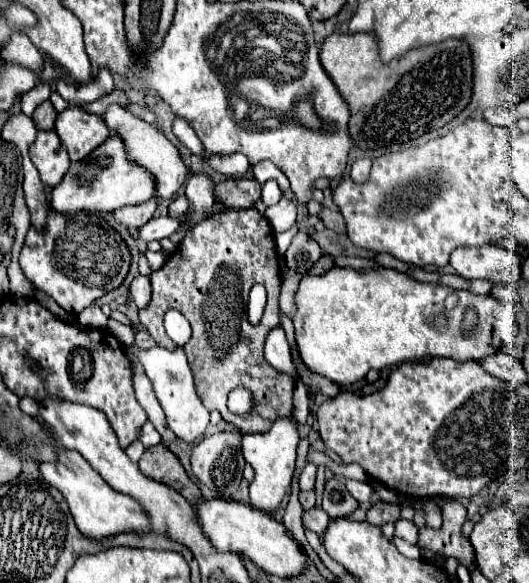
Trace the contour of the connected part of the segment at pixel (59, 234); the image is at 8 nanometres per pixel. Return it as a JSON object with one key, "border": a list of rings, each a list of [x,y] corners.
{"border":[[[49,212],[47,232],[37,234],[33,228],[29,230],[19,262],[21,262],[23,274],[37,290],[47,292],[63,310],[77,316],[77,314],[81,314],[83,308],[91,306],[97,298],[101,298],[103,294],[121,286],[121,282],[125,280],[125,276],[129,272],[129,250],[127,250],[125,242],[115,234],[115,230],[105,222],[103,216],[79,212],[79,214],[63,218],[57,212]]]}

